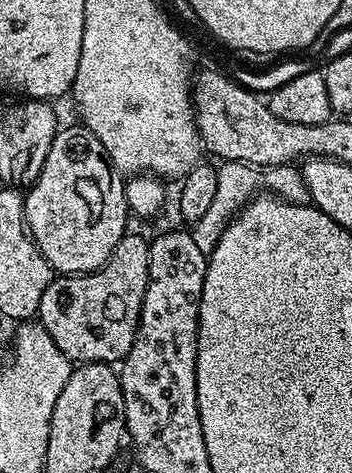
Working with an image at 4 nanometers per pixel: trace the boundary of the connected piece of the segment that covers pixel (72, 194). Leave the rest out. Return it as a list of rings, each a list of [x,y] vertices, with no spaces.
[[[84,126],[69,127],[58,130],[53,138],[51,149],[47,153],[47,161],[43,161],[43,169],[39,177],[24,192],[25,223],[29,226],[29,236],[35,241],[39,253],[54,272],[62,276],[87,275],[90,271],[98,271],[115,253],[115,245],[127,234],[125,227],[131,218],[128,199],[125,196],[126,180],[109,162],[109,155],[99,145],[99,141],[86,131]]]

